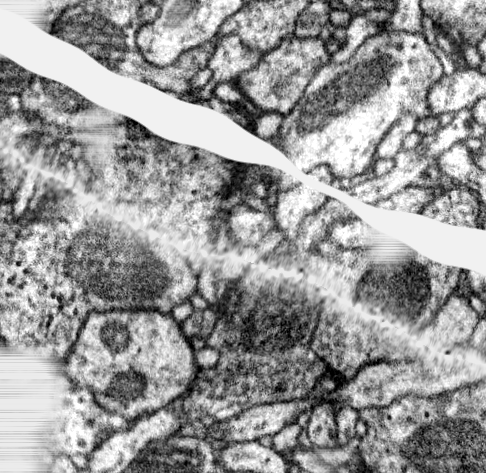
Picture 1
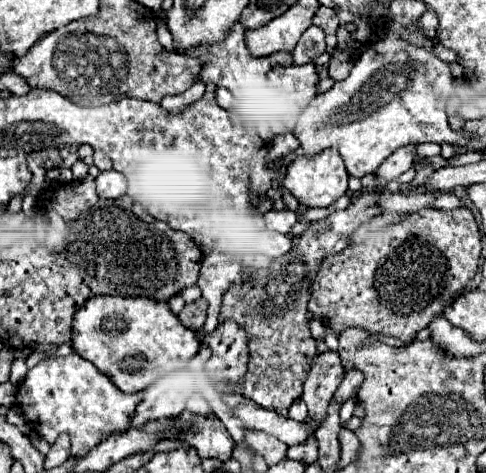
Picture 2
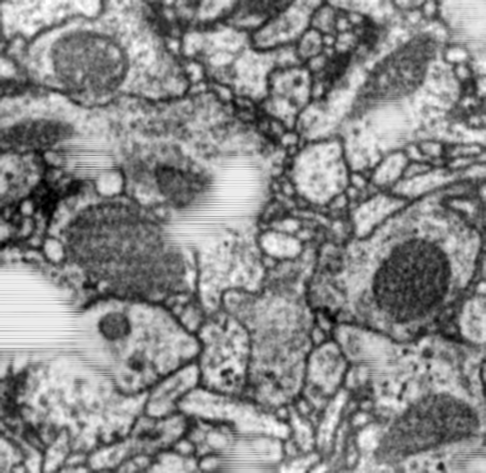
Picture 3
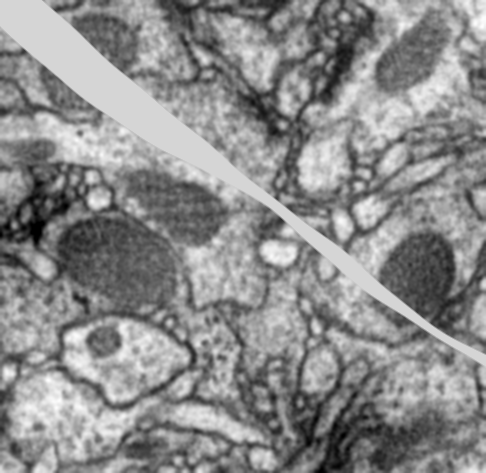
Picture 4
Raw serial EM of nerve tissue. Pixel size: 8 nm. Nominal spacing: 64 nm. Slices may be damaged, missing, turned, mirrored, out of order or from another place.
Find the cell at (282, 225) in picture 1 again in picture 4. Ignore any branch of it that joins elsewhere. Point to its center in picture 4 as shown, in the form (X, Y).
(323, 164)

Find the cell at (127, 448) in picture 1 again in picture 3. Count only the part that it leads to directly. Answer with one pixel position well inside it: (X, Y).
(163, 403)

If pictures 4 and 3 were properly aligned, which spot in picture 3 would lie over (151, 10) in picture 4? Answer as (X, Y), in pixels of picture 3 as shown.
(139, 27)

